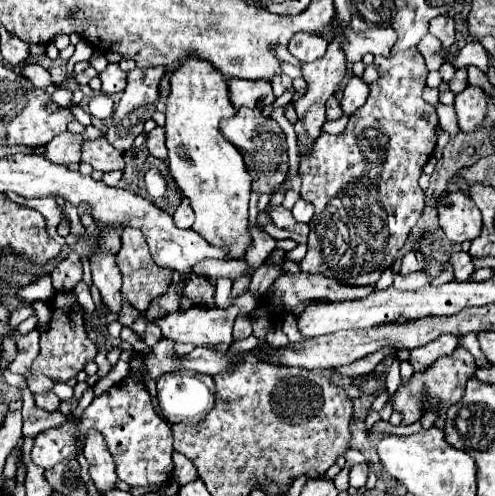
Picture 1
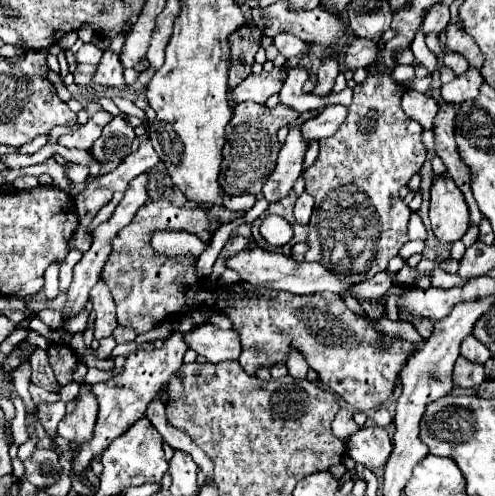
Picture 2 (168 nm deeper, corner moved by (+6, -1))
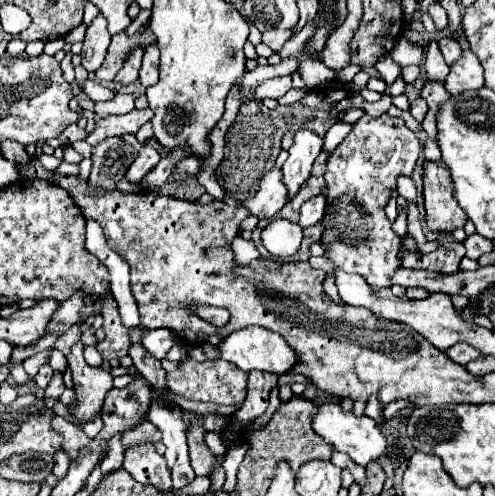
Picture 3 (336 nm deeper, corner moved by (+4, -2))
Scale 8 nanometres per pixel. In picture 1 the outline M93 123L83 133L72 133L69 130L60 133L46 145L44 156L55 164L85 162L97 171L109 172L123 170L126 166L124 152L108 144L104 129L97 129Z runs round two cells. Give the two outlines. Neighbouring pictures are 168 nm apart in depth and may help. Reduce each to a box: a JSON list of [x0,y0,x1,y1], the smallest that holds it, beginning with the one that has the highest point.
[[44,123,104,165],[81,136,126,171]]

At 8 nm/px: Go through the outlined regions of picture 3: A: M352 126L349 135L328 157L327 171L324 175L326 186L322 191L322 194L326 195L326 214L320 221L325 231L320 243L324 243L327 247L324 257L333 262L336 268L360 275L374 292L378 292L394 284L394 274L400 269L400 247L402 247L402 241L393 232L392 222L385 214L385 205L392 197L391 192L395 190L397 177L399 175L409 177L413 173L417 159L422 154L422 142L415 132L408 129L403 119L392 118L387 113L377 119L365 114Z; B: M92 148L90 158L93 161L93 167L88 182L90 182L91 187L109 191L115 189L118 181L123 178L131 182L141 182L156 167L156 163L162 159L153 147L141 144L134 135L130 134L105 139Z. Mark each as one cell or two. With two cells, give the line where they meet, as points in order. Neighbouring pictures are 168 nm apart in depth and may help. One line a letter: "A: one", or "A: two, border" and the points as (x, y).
A: one
B: two, border (144, 145), (130, 163), (124, 178)

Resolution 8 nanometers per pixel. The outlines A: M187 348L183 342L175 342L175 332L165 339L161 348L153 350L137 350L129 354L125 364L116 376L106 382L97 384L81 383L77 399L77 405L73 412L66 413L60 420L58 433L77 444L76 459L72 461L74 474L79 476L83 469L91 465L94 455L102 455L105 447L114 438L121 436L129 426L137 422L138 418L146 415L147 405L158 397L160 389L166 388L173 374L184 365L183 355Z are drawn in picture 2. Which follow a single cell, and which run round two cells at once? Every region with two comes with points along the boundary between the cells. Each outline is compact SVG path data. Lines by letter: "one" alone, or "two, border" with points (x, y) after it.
A: two, border (87, 385), (86, 387), (93, 394), (97, 402), (97, 417), (91, 439), (78, 449)

